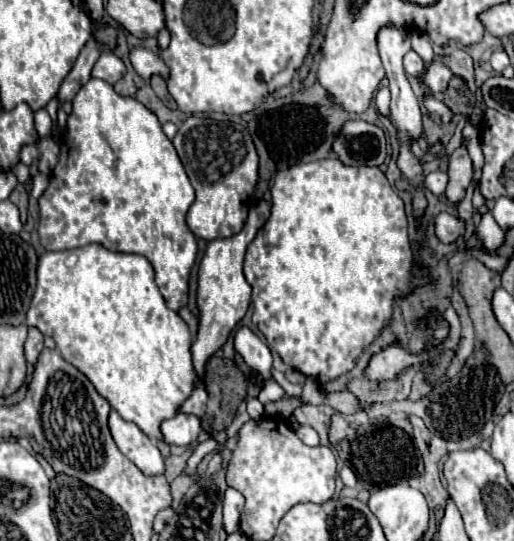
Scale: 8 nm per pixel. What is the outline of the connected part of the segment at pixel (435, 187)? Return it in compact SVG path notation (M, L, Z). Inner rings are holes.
M433 171L427 175L425 179L425 187L435 195L435 197L441 197L445 193L445 187L447 187L447 173L443 171Z

